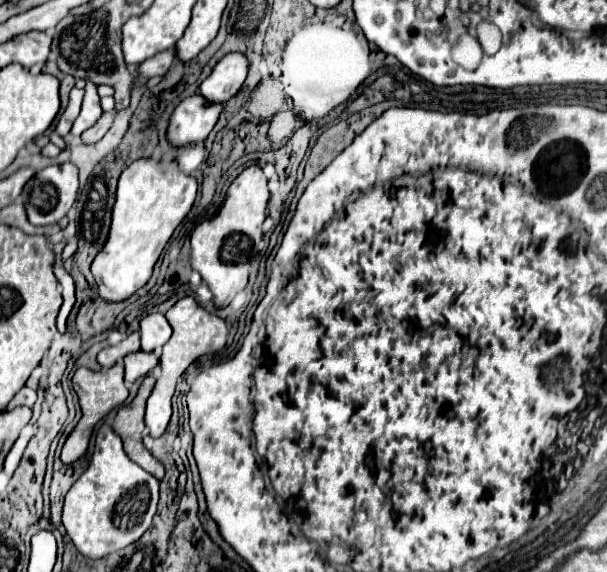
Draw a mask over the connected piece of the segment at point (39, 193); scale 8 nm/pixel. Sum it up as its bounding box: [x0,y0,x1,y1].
[22,164,78,226]

